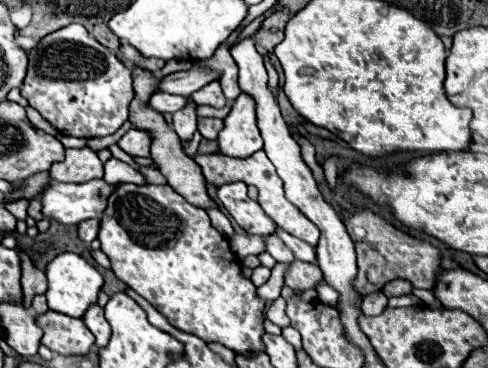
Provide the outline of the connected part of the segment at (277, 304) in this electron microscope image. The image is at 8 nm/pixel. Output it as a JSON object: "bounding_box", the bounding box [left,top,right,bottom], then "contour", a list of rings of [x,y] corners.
{"bounding_box":[266,298,290,328],"contour":[[[276,298],[276,300],[270,304],[270,308],[268,308],[268,312],[266,312],[266,318],[268,318],[270,322],[274,322],[276,326],[280,326],[280,328],[290,326],[284,308],[286,308],[286,300],[284,300],[284,298]]]}

